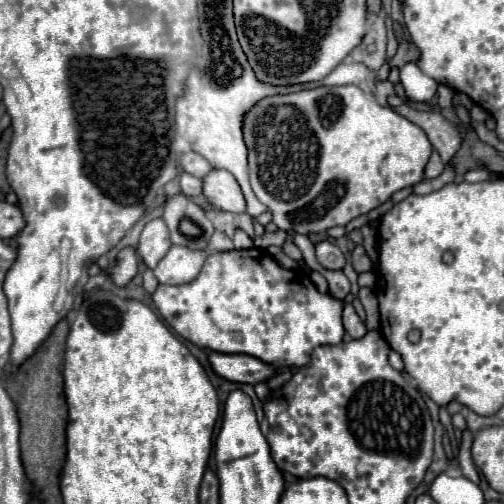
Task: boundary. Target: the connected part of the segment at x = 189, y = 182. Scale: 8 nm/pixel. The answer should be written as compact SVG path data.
M182 174L182 178L180 178L180 186L182 186L182 192L184 192L186 196L192 196L192 198L202 196L202 180L196 178L196 176Z

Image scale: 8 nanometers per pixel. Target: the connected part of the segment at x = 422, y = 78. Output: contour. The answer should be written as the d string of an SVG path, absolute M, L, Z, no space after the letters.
M408 62L400 68L400 84L404 86L406 98L410 102L430 102L438 86L438 82L426 76L416 62Z

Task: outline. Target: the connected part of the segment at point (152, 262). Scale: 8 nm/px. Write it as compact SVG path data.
M162 218L150 220L142 234L140 234L140 244L138 244L138 256L144 260L148 268L156 268L156 264L166 256L168 248L172 242L168 240L168 228Z

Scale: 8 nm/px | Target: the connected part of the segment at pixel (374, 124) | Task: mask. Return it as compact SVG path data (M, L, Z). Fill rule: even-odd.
M346 84L346 86L318 86L318 88L308 88L308 90L300 90L300 92L292 92L292 94L276 94L276 96L266 96L264 100L256 102L246 114L244 114L244 122L242 122L242 130L244 130L244 142L248 146L248 164L250 164L250 182L252 182L252 190L256 192L258 200L270 208L272 212L272 222L278 226L278 230L284 232L296 232L296 234L318 234L318 232L326 232L334 226L346 226L350 220L354 220L356 216L362 216L374 208L378 208L380 204L384 204L394 192L414 186L424 178L424 166L432 154L432 144L428 140L428 136L424 134L422 128L418 128L416 124L408 122L406 118L402 118L400 114L396 114L392 108L388 106L380 106L372 96L364 94L358 86L354 84Z

